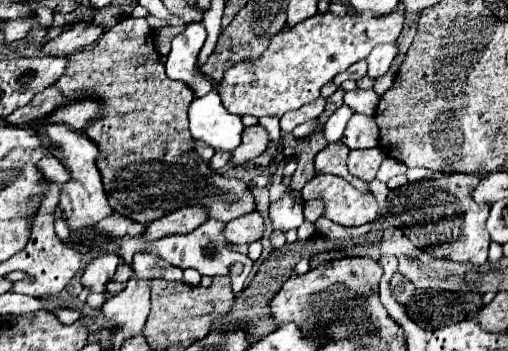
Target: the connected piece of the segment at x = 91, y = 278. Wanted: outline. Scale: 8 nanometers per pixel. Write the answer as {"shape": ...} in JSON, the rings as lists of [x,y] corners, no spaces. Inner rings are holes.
{"shape":[[[101,254],[87,264],[87,268],[81,276],[81,282],[83,282],[85,288],[91,290],[91,294],[87,296],[87,304],[91,308],[99,308],[107,300],[105,294],[103,294],[105,284],[113,278],[119,262],[121,262],[121,258],[117,254]]]}

